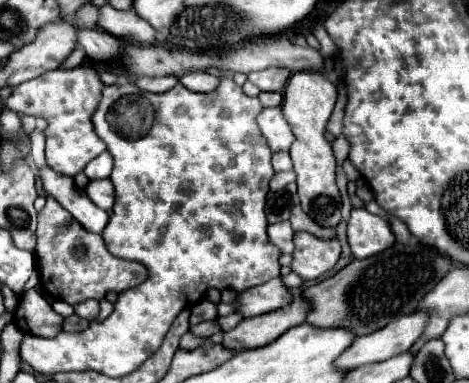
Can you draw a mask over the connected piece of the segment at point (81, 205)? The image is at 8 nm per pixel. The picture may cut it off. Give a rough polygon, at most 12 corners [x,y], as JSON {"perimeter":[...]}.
{"perimeter":[[50,167],[40,177],[76,221],[92,233],[102,233],[108,213],[96,207],[74,185],[72,177]]}

